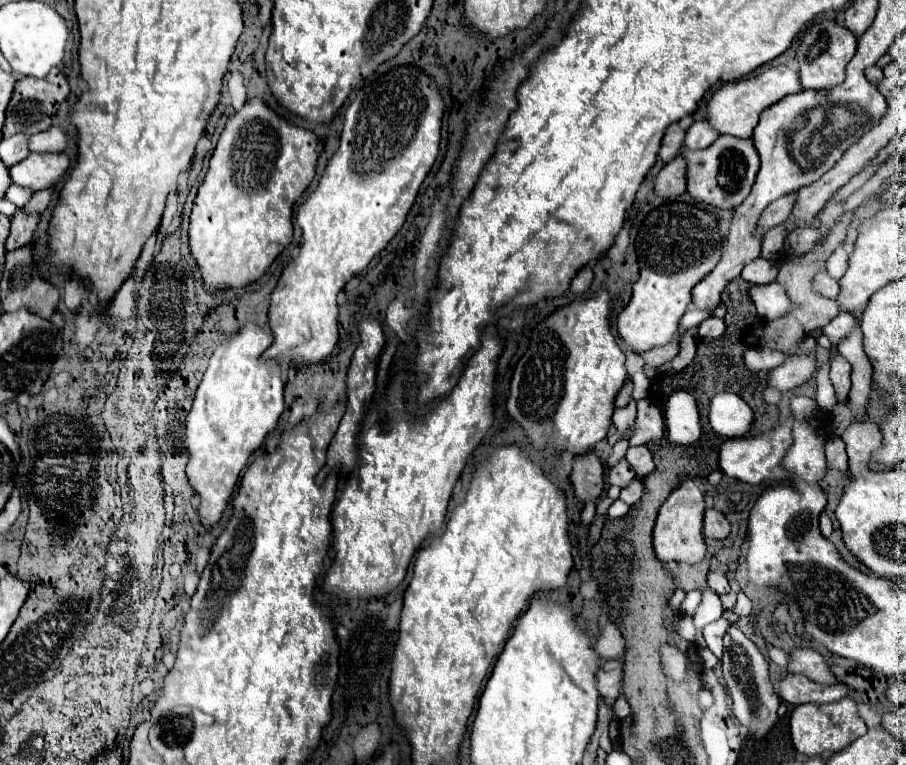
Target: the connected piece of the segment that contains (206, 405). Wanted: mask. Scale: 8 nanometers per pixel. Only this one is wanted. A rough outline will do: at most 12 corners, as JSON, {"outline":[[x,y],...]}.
{"outline":[[249,322],[209,360],[185,418],[199,520],[217,524],[277,428],[283,376]]}

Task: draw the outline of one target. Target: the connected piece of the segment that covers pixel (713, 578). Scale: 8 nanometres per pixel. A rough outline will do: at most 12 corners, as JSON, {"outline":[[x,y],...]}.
{"outline":[[709,574],[707,584],[717,592],[729,590],[727,578],[723,574]]}

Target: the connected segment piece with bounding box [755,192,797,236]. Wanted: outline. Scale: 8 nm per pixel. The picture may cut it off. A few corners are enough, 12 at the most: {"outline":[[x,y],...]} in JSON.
{"outline":[[797,194],[777,198],[763,210],[755,234],[785,222]]}

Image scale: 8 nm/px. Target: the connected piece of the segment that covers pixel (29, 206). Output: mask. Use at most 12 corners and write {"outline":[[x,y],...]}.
{"outline":[[39,190],[23,206],[27,214],[41,214],[51,200],[51,190]]}

